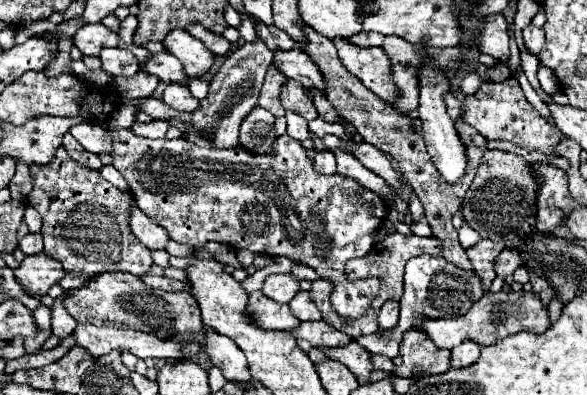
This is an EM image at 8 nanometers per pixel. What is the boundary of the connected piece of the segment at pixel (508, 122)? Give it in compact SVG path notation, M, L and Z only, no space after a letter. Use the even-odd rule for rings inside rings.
M508 78L500 84L484 82L476 94L464 98L462 118L486 140L504 140L526 150L540 150L546 154L554 154L554 146L560 142L558 128L548 124L548 120L542 118L536 112L536 108L526 102L524 92L516 78Z

